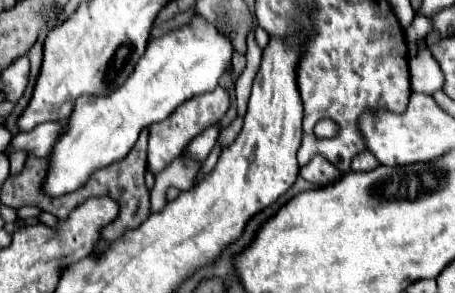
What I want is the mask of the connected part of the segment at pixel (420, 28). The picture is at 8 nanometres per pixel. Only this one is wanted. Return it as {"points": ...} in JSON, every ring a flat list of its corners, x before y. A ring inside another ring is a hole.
{"points":[[417,16,405,34,407,40,419,40,419,36,427,36,429,30,431,30,431,22,427,22,427,16]]}

